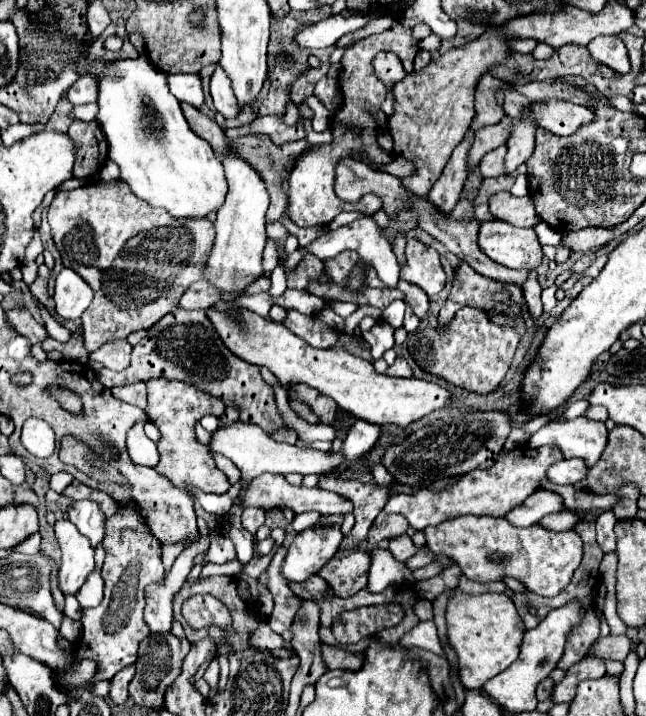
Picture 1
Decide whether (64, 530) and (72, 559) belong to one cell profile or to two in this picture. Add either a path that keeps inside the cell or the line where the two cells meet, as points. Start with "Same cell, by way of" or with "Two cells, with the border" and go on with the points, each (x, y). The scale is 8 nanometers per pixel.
Same cell, by way of (74, 543)

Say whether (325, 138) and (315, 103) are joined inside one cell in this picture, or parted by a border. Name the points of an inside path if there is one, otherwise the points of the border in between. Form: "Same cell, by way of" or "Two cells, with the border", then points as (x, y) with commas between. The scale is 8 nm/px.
Two cells, with the border (312, 121), (312, 129), (315, 130), (315, 132), (324, 132), (325, 130), (330, 129)

